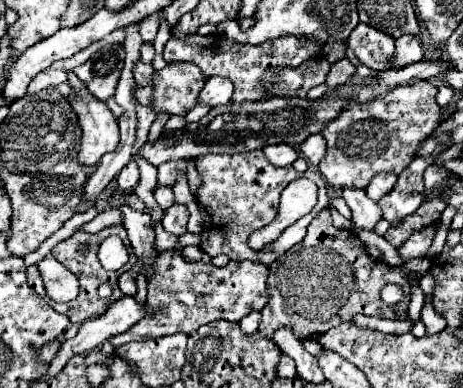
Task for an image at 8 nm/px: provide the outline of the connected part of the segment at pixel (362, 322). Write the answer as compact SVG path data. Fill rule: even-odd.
M355 315L353 321L359 325L359 327L373 327L377 331L383 331L383 333L405 333L405 331L411 331L413 329L413 321L411 319L381 319L381 317L367 317L367 315Z

